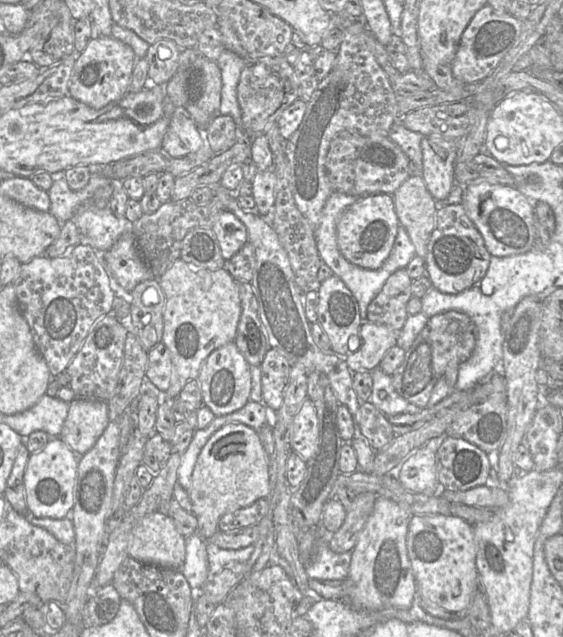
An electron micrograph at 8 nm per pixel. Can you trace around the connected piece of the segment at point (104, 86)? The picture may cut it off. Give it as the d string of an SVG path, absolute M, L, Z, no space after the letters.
M112 36L91 38L74 63L68 95L93 109L104 108L127 93L136 60L133 49Z

